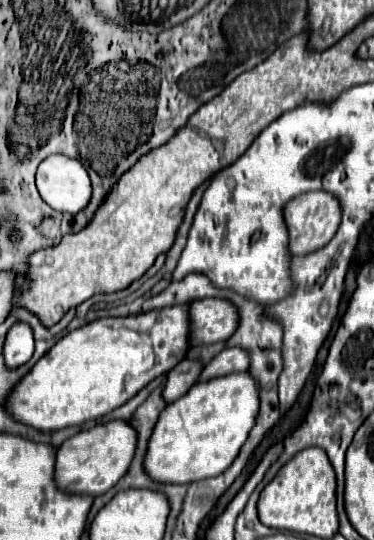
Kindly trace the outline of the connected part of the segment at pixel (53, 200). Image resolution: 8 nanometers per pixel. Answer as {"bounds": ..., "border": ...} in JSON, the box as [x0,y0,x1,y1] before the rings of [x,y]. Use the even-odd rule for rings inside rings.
{"bounds":[36,155,92,213],"border":[[[66,155],[46,157],[36,171],[40,197],[60,213],[82,211],[92,195],[90,177],[78,159]]]}

